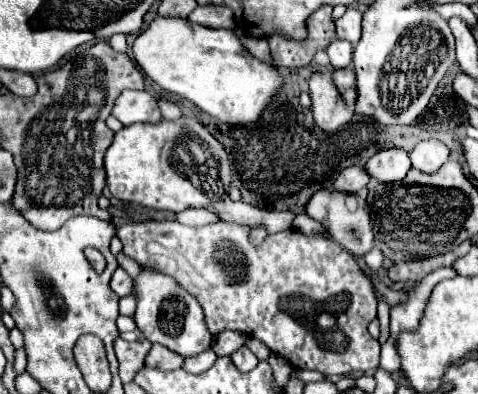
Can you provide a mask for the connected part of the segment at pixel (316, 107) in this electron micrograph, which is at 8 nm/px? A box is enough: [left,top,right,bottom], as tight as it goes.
[309,72,353,132]

